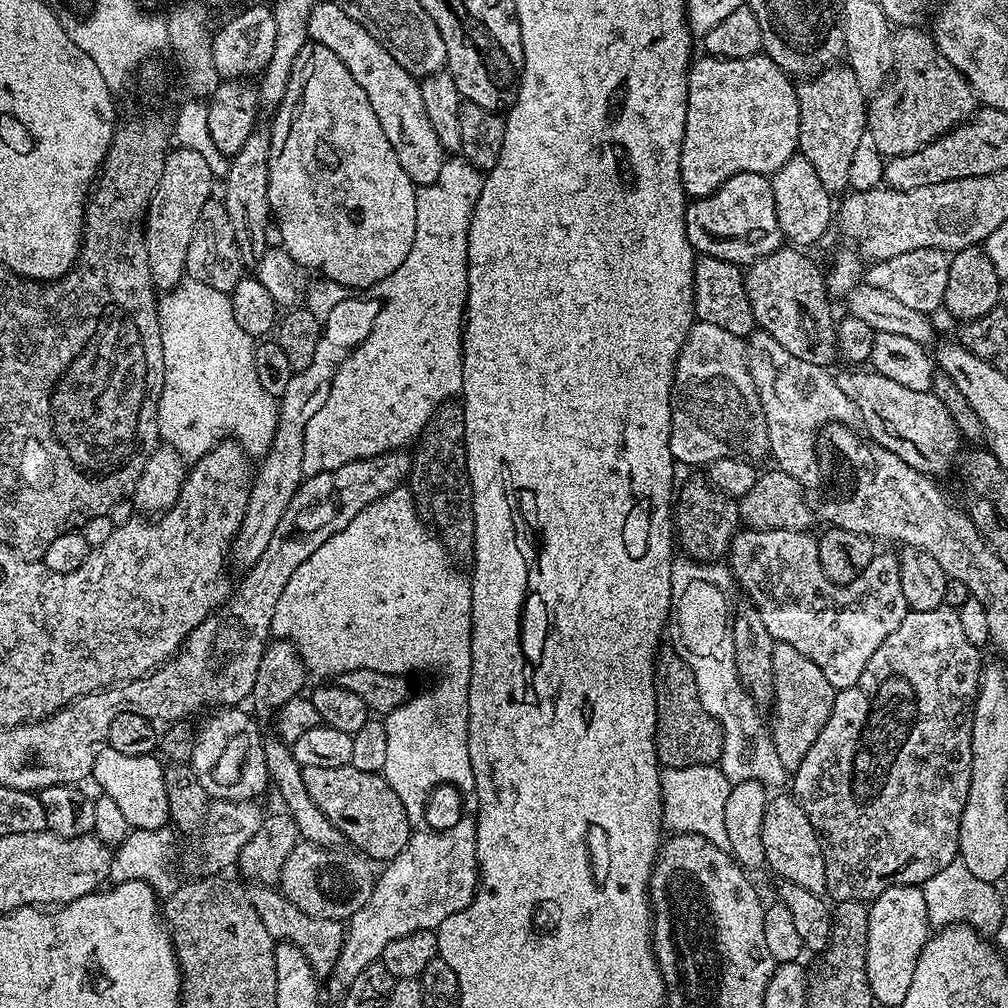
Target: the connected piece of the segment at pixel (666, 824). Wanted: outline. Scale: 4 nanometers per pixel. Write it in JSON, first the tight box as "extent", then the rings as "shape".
{"extent":[660,765,731,850],"shape":[[[717,765],[664,768],[660,776],[660,791],[664,798],[663,827],[680,835],[694,833],[713,842],[719,849],[730,850],[726,831],[726,801],[731,784]]]}

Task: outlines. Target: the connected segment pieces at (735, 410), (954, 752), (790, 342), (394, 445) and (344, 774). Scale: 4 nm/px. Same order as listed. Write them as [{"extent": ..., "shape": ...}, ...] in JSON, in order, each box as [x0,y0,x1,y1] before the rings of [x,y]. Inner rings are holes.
[{"extent":[670,322,762,466],"shape":[[[710,322],[693,323],[680,357],[676,360],[676,373],[672,379],[672,437],[670,450],[677,465],[703,464],[709,466],[716,460],[731,457],[734,450],[748,440],[752,428],[760,428],[762,413],[758,390],[748,369],[748,354],[743,339],[730,330],[722,330]]]},{"extent":[794,606,982,902],"shape":[[[945,606],[943,608],[935,608],[934,610],[926,610],[925,612],[909,611],[908,617],[902,622],[902,626],[898,626],[898,630],[894,634],[890,634],[890,638],[886,638],[886,642],[874,654],[874,658],[870,658],[870,662],[866,666],[866,670],[862,674],[862,678],[858,678],[858,682],[849,688],[842,688],[837,691],[836,701],[834,702],[834,710],[832,716],[828,720],[827,726],[824,727],[824,733],[816,739],[812,744],[812,749],[806,754],[806,758],[796,769],[794,773],[794,784],[796,780],[796,792],[794,791],[795,800],[800,803],[802,810],[806,810],[806,814],[810,818],[810,822],[814,826],[814,830],[818,833],[821,841],[824,843],[824,861],[826,862],[826,870],[828,871],[828,892],[833,901],[842,900],[863,900],[871,902],[894,886],[899,884],[914,884],[922,886],[928,879],[938,874],[944,867],[957,860],[960,854],[960,824],[963,822],[964,807],[968,801],[968,795],[971,792],[972,775],[973,775],[973,724],[976,718],[977,696],[981,692],[981,673],[982,673],[982,655],[981,649],[974,646],[974,642],[970,642],[970,638],[966,638],[966,630],[962,630],[962,618],[959,611],[955,607]]]},{"extent":[744,246,838,369],"shape":[[[782,246],[766,258],[747,265],[744,272],[746,294],[750,294],[750,308],[754,310],[759,331],[774,338],[774,342],[790,350],[790,354],[802,358],[802,362],[814,362],[814,366],[831,369],[832,363],[838,360],[837,345],[816,344],[812,337],[816,327],[824,328],[832,320],[832,308],[826,295],[826,276],[804,252],[807,251],[796,246]]]},{"extent":[302,158,484,477],"shape":[[[463,158],[445,159],[442,166],[442,174],[433,184],[425,184],[417,187],[416,190],[416,225],[414,226],[414,242],[410,246],[410,254],[398,266],[394,274],[387,276],[382,282],[378,282],[374,292],[381,304],[376,325],[363,343],[358,345],[353,352],[345,359],[337,370],[333,380],[332,389],[326,404],[321,409],[313,411],[307,417],[304,427],[305,457],[302,458],[305,477],[314,474],[322,474],[326,470],[334,470],[338,466],[346,466],[346,462],[355,460],[365,460],[371,456],[383,456],[385,452],[403,449],[404,444],[408,444],[417,439],[428,427],[428,421],[433,414],[453,398],[459,397],[464,391],[464,326],[466,323],[466,313],[470,308],[470,237],[472,235],[472,225],[476,214],[476,203],[482,194],[484,176],[481,169],[476,168],[468,160]]]},{"extent":[302,764,414,862],"shape":[[[351,764],[306,766],[302,768],[302,782],[306,782],[306,790],[310,798],[314,798],[318,810],[330,818],[341,837],[349,840],[355,851],[364,853],[373,862],[387,862],[402,854],[414,825],[404,805],[405,797],[398,795],[383,775],[363,772]]]}]

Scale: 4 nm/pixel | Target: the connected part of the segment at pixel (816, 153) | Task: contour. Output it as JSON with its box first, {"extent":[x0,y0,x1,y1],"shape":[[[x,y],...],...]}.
{"extent":[796,66,868,193],"shape":[[[847,66],[825,68],[817,76],[801,83],[796,89],[796,97],[800,107],[799,155],[814,166],[814,174],[818,174],[828,192],[847,193],[850,161],[854,159],[854,150],[865,143],[868,126],[866,94],[862,86],[858,86],[858,78],[854,78],[851,68]]]}

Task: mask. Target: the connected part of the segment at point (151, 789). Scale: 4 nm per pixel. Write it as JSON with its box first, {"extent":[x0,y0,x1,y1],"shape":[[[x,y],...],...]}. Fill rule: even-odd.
{"extent":[91,746,169,830],"shape":[[[104,746],[97,751],[92,767],[91,779],[96,780],[99,791],[114,799],[115,805],[132,828],[154,830],[169,823],[168,799],[164,789],[165,765],[151,756],[123,756],[118,750]]]}

